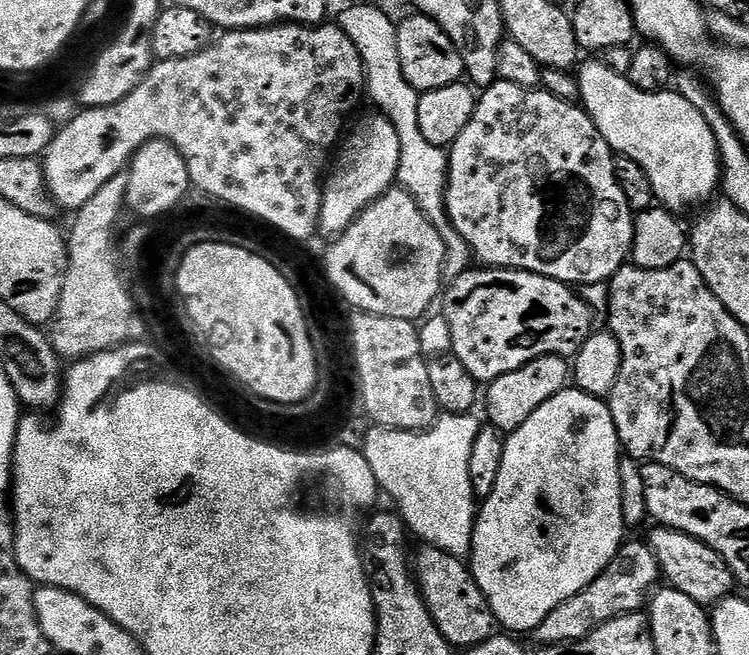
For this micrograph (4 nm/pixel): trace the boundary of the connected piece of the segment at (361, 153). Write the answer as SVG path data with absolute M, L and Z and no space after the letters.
M379 114L371 115L362 117L357 122L356 129L353 132L351 129L343 137L335 153L334 163L323 181L320 193L319 231L325 232L328 238L343 234L369 205L397 183L400 157L398 133L394 131L394 126L386 117Z

